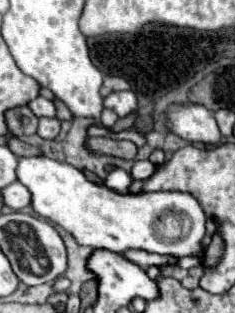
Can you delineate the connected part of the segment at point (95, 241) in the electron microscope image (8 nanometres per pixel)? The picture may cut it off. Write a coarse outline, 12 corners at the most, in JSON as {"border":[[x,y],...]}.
{"border":[[19,157],[33,211],[79,245],[201,253],[177,191],[119,195],[73,165]]}

